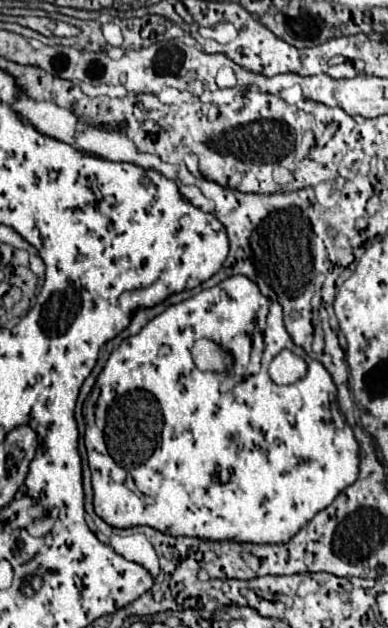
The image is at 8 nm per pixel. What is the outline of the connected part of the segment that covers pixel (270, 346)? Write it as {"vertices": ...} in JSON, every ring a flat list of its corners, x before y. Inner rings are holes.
{"vertices":[[245,275,227,277,225,281,221,281,219,285,211,287,211,289,205,289,205,291,201,291,201,293,197,293,197,295,193,295,193,297,177,303,177,305,169,305,163,313,153,317,137,335,125,339,111,353,103,371,99,373,97,383,95,383,91,395,87,397,85,405,83,405,83,415,85,415,85,423,87,423,85,447,87,447,91,479,93,479,95,513,103,521,111,523,111,527,119,527,119,529,135,527,135,525,149,525,153,529,159,529,161,533,167,533,167,535,173,535,173,537,187,535,187,537,199,537,199,539,205,539,205,541,235,541,235,543,263,543,263,545,265,543,287,543,305,523,309,523,319,511,329,507,333,503,333,499,345,487,355,483,357,473,359,473,359,445,355,443,351,427,345,423,345,417,339,413,339,409,335,405,335,385,333,385,331,375,327,373,327,369,319,361,313,361,301,347,297,347,291,339,287,339,281,305,267,299,265,295,261,295,259,287,251,279,247,279],[263,305,267,307,265,329,263,329,265,351,263,351,261,371,257,375,247,373,251,343,235,343,235,353,233,353,235,367,231,369,231,373,203,373,195,367,195,363,191,359,191,347,197,339,207,337,207,339,219,341,219,339,225,339,229,335,227,333,229,327,235,335,235,331,239,331,245,323,253,321,257,325,257,315,259,315],[283,349,289,349,291,353,303,357,305,363,307,363,307,375,303,379,299,379,295,385,275,385,267,375,269,361]]}

